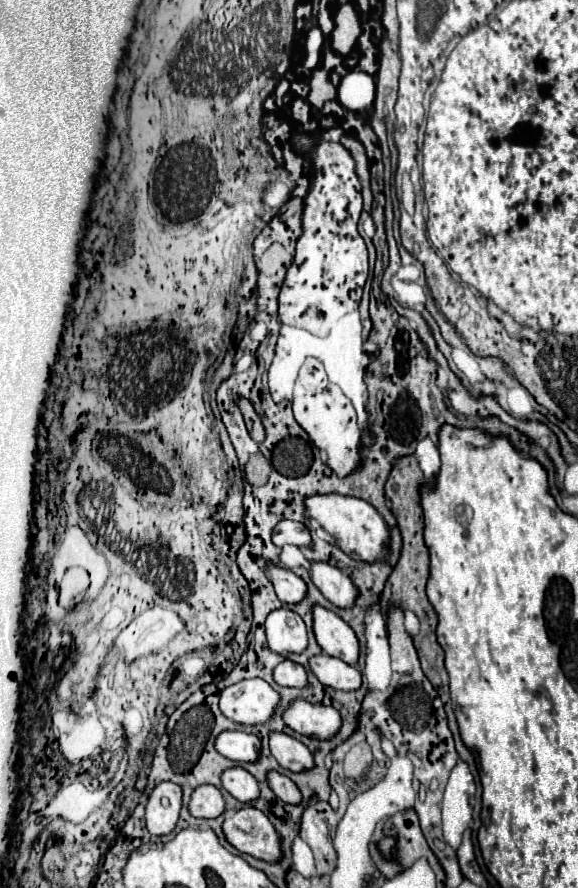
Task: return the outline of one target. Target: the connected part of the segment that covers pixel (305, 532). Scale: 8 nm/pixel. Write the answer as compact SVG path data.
M283 519L283 521L277 523L277 527L273 529L271 539L277 547L283 547L283 545L297 545L297 547L311 545L309 529L303 523L289 521L289 519Z

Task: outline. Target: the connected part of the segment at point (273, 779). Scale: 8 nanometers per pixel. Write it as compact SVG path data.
M269 771L267 773L267 783L283 803L293 803L295 805L295 803L301 801L301 793L295 787L295 783L289 777L281 775L279 771Z

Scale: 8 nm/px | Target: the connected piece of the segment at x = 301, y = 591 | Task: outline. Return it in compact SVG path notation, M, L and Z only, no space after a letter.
M267 563L265 573L267 573L269 581L273 583L279 601L283 601L283 603L299 603L305 597L307 585L293 571L283 569L279 565L273 565L273 563Z

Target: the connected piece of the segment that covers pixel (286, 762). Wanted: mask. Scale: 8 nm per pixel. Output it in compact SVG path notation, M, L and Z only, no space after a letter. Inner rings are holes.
M269 733L269 749L283 769L305 771L313 767L313 755L309 753L309 749L291 735Z

